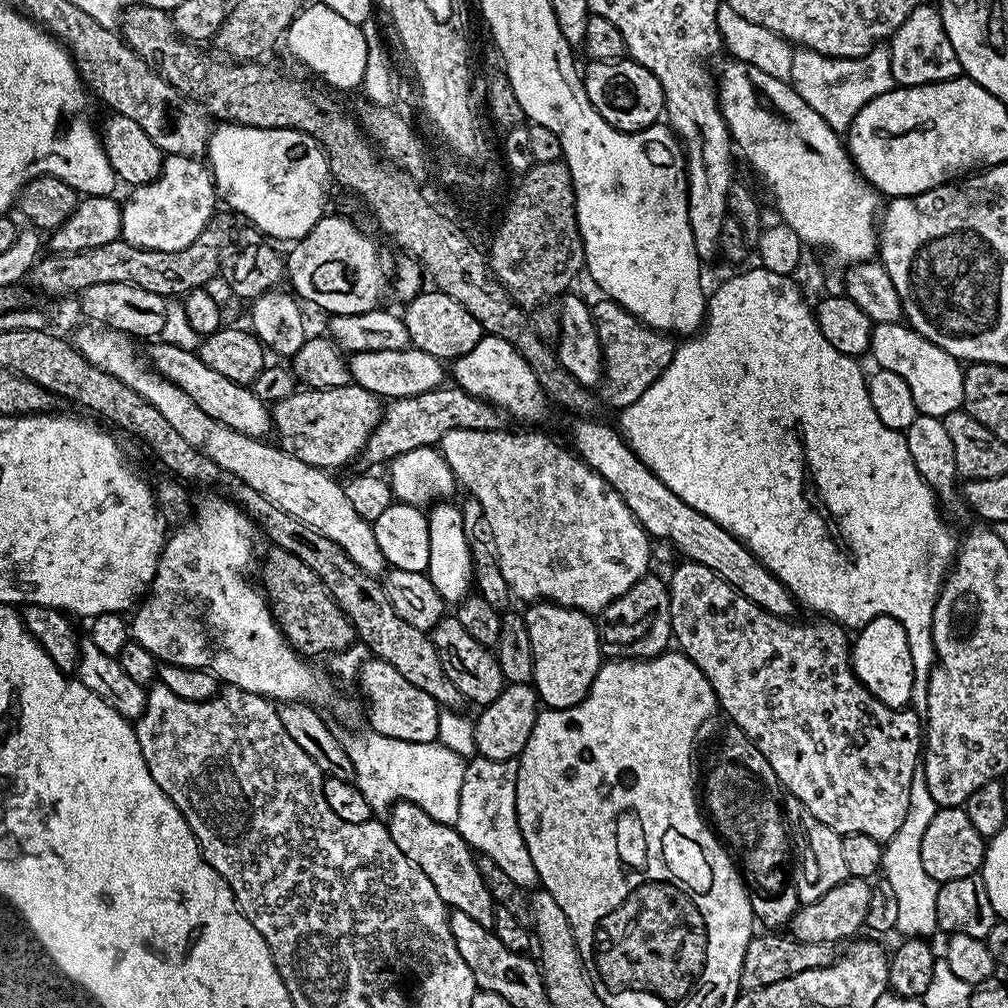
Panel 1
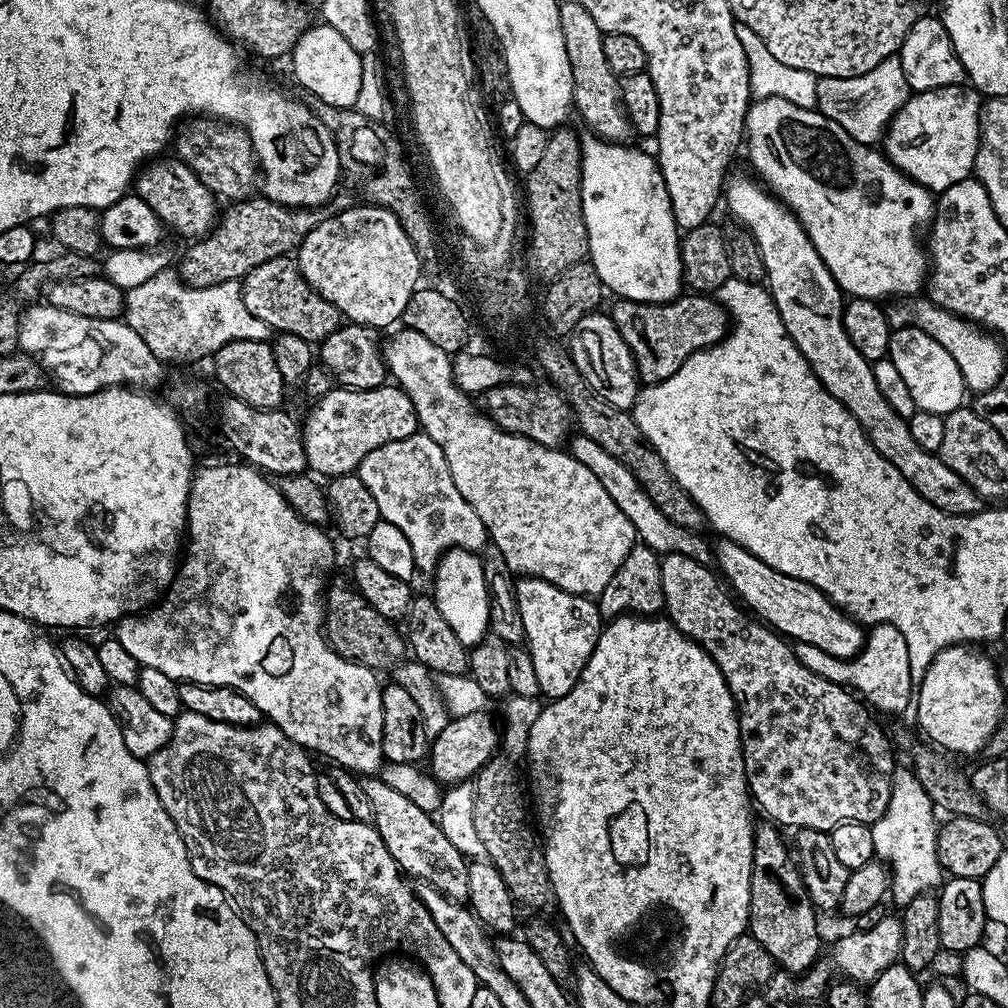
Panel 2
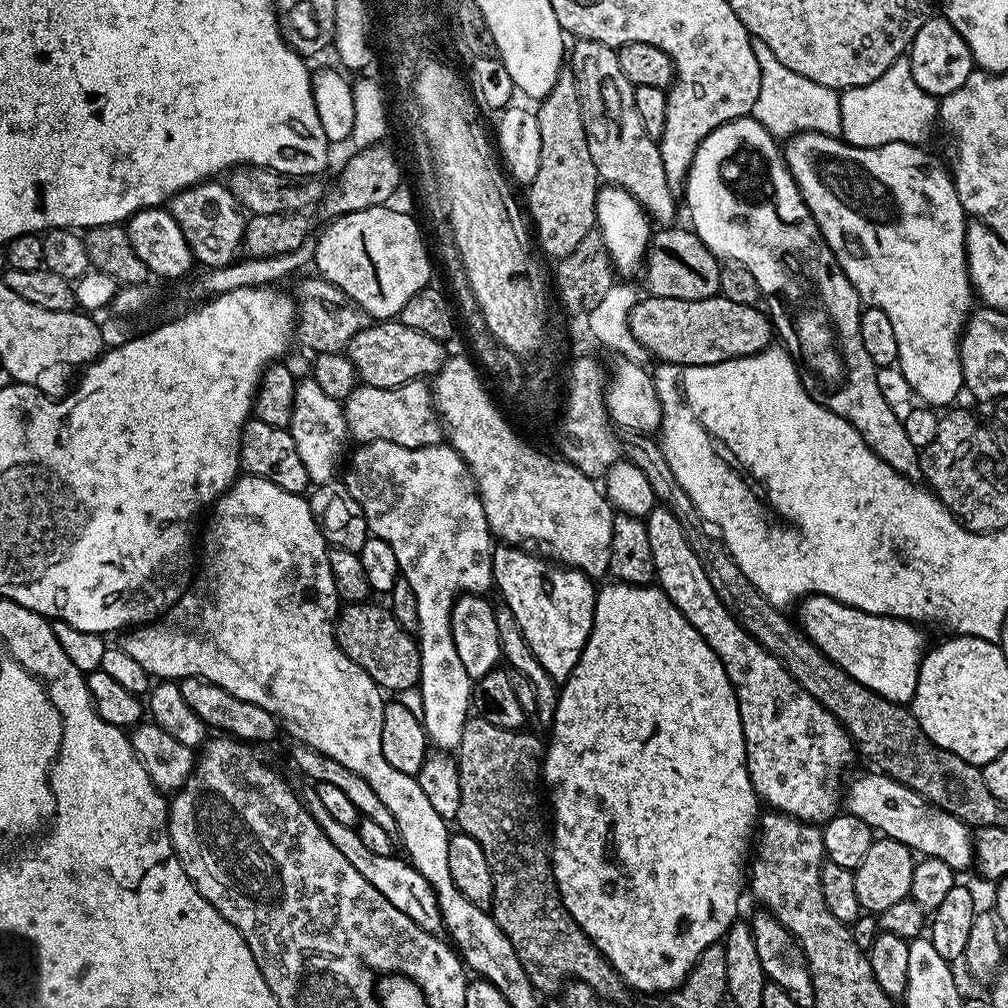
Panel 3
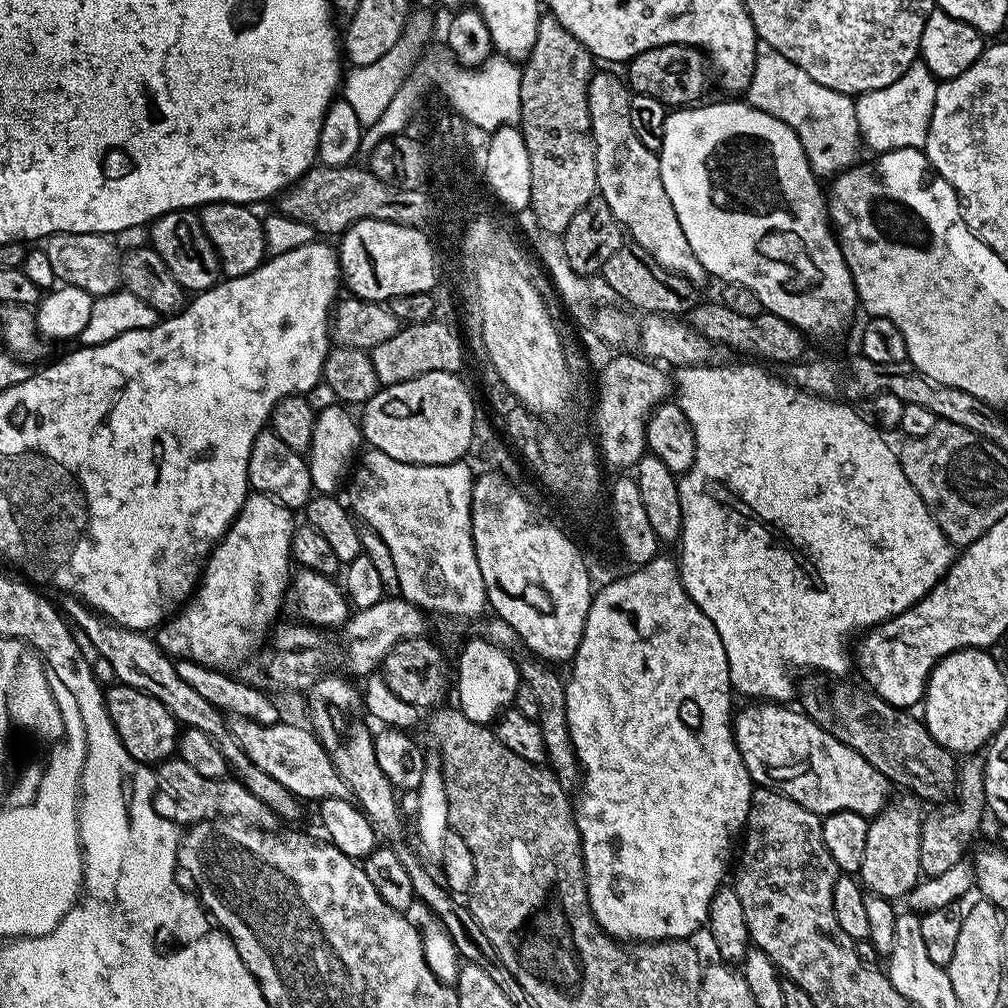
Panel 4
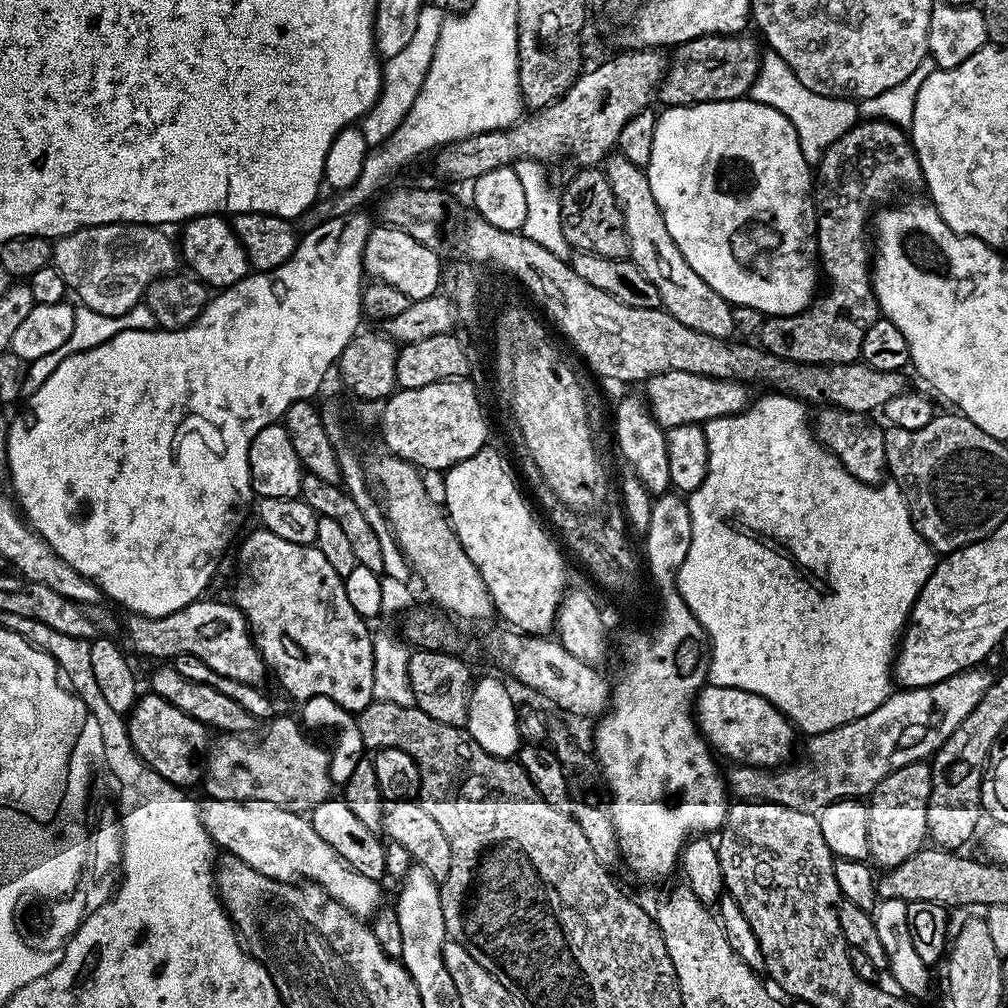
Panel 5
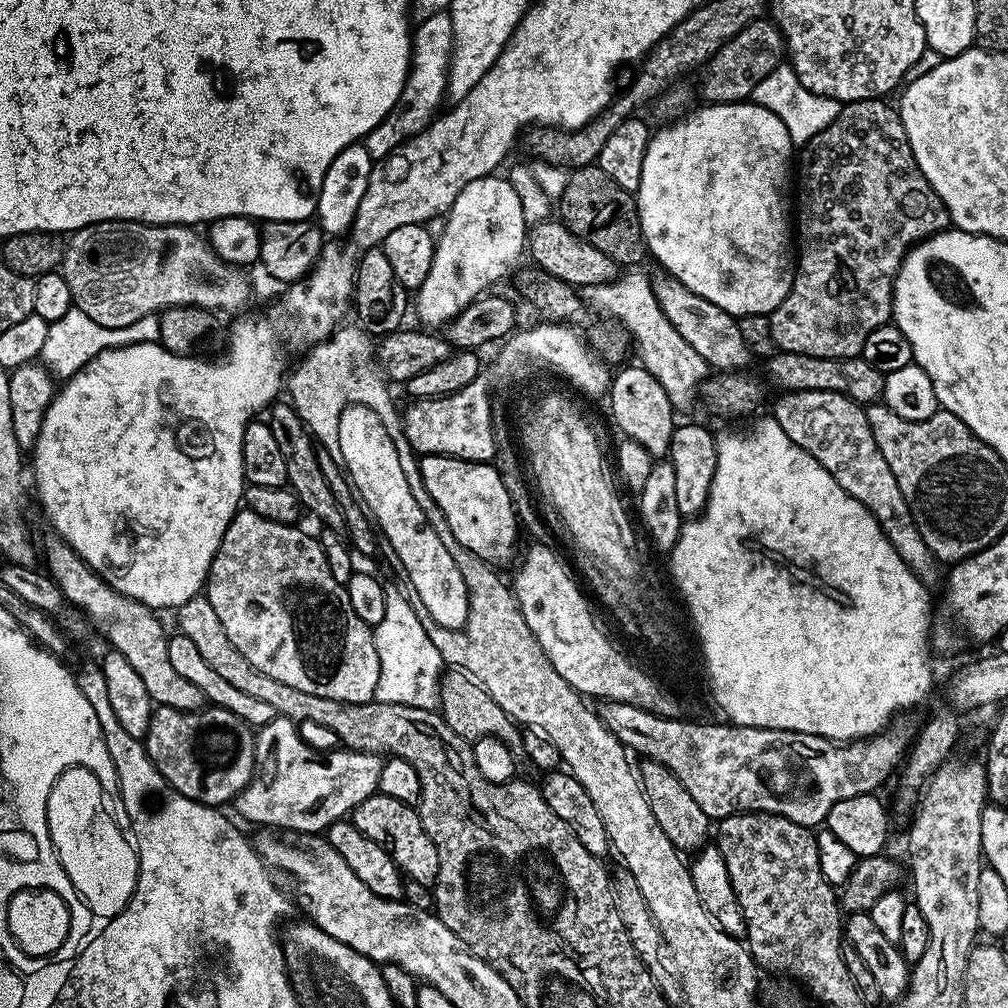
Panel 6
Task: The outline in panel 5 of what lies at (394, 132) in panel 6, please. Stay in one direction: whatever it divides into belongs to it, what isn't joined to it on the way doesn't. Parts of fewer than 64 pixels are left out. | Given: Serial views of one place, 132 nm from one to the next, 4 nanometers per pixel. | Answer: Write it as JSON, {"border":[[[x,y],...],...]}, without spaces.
{"border":[[[432,2],[425,3],[424,9],[418,14],[418,26],[414,29],[409,44],[400,53],[383,61],[378,98],[374,106],[370,106],[368,113],[358,121],[362,138],[366,138],[369,146],[385,144],[390,134],[394,134],[394,130],[402,126],[402,118],[410,114],[410,106],[414,106],[414,98],[418,98],[418,90],[422,90],[422,82],[426,82],[426,74],[438,46],[438,34],[442,30],[445,15],[445,9],[440,4],[438,6]]]}

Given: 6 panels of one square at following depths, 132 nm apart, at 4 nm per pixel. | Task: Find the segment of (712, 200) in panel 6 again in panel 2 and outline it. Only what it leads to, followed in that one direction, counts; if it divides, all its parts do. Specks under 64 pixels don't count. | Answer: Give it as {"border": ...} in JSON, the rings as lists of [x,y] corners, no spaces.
{"border":[[[740,176],[733,184],[731,181],[726,188],[726,204],[728,200],[729,210],[745,224],[741,225],[748,235],[756,240],[764,263],[766,287],[772,293],[772,301],[776,303],[778,314],[794,346],[798,346],[798,350],[808,359],[808,365],[814,370],[826,391],[834,394],[834,398],[838,398],[838,402],[842,402],[842,406],[846,406],[846,410],[854,414],[854,418],[863,426],[874,450],[878,450],[878,454],[882,454],[882,458],[886,458],[886,462],[890,462],[894,470],[898,470],[898,474],[902,474],[902,478],[906,478],[906,482],[910,482],[910,486],[914,486],[914,490],[918,490],[922,498],[926,498],[926,502],[938,506],[938,510],[951,512],[953,516],[977,515],[982,508],[981,496],[961,476],[954,474],[954,470],[950,470],[950,466],[946,466],[946,462],[942,462],[937,453],[928,452],[922,446],[918,446],[918,442],[914,442],[914,434],[910,434],[907,419],[896,414],[894,408],[882,396],[882,391],[878,390],[873,365],[856,349],[854,342],[850,342],[844,329],[845,293],[841,292],[840,287],[834,282],[830,270],[826,270],[826,262],[822,262],[818,250],[814,250],[814,242],[810,242],[804,227],[771,192],[761,187],[755,179],[752,180]]]}

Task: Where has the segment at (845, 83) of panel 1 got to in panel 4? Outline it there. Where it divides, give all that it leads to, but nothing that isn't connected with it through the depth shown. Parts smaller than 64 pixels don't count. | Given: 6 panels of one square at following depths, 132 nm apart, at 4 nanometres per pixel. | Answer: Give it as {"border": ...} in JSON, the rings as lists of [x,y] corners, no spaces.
{"border":[[[917,62],[908,67],[906,74],[902,74],[902,78],[898,78],[898,82],[890,82],[890,86],[886,86],[882,90],[859,93],[855,97],[855,102],[861,141],[867,147],[869,144],[874,150],[873,153],[876,154],[899,148],[923,149],[930,130],[930,118],[934,114],[937,83],[937,77],[933,76],[932,71],[923,62]]]}

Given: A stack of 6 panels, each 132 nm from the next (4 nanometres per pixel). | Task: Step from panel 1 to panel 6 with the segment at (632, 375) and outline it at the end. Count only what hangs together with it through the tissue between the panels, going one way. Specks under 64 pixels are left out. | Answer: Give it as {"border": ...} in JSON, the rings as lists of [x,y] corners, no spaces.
{"border":[[[880,98],[853,100],[845,103],[840,109],[838,118],[834,118],[834,122],[830,122],[830,126],[826,126],[826,130],[814,134],[814,138],[810,138],[810,142],[803,145],[801,152],[804,153],[801,156],[799,153],[800,205],[797,208],[795,205],[794,208],[794,228],[798,233],[799,243],[801,240],[804,245],[801,248],[799,245],[798,248],[798,259],[794,264],[790,294],[786,294],[783,305],[774,309],[768,316],[770,334],[774,334],[774,342],[781,352],[810,354],[818,358],[850,358],[861,355],[866,338],[870,338],[870,334],[874,330],[878,330],[878,326],[889,323],[892,314],[892,288],[896,285],[896,275],[900,273],[904,255],[913,244],[918,244],[928,236],[938,234],[949,227],[950,221],[946,206],[942,202],[942,198],[938,198],[934,186],[930,186],[930,182],[926,182],[926,174],[922,174],[922,170],[914,158],[914,150],[910,150],[910,142],[906,138],[906,130],[900,121],[899,111],[893,105],[891,108],[890,105],[884,103],[888,102]]]}

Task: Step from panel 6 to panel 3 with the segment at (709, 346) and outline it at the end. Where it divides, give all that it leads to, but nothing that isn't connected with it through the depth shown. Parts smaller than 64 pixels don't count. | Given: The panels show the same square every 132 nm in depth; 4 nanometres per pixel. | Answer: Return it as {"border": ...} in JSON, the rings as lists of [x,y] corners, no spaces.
{"border":[[[577,39],[570,48],[570,71],[574,74],[574,82],[578,86],[578,98],[582,102],[582,122],[586,126],[586,142],[590,146],[590,158],[594,158],[594,166],[598,170],[601,181],[613,188],[621,188],[632,195],[644,208],[649,217],[657,225],[668,226],[676,216],[676,200],[674,189],[666,182],[666,170],[662,167],[662,154],[657,141],[646,134],[646,126],[642,126],[642,118],[638,115],[638,106],[634,106],[636,89],[622,74],[618,66],[618,54],[611,43],[603,44],[593,40]]]}

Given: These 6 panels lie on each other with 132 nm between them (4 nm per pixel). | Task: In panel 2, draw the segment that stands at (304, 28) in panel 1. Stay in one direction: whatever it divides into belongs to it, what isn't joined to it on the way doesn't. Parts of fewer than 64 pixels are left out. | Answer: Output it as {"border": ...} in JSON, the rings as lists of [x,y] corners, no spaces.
{"border":[[[323,22],[309,26],[290,53],[292,72],[297,82],[312,98],[335,108],[355,108],[362,81],[361,57],[361,53],[356,52],[354,46],[342,38],[342,34],[338,34],[338,30]]]}

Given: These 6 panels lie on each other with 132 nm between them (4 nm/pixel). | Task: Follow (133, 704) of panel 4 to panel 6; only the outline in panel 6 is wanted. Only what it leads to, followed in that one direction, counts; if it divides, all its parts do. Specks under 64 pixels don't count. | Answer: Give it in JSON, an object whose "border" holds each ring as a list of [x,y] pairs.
{"border":[[[153,707],[142,743],[162,778],[174,790],[199,804],[224,806],[252,780],[256,770],[256,738],[253,725],[225,708],[205,707],[195,712]]]}

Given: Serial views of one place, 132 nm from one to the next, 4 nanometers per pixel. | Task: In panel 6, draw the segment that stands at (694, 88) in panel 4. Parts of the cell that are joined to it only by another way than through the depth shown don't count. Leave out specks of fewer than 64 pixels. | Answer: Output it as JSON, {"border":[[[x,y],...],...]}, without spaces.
{"border":[[[768,18],[755,20],[746,26],[746,30],[730,38],[730,42],[726,42],[726,46],[722,46],[722,50],[715,52],[703,65],[704,77],[700,80],[700,92],[709,104],[738,104],[747,101],[754,86],[758,86],[766,74],[781,67],[785,60],[786,45],[779,26]]]}

